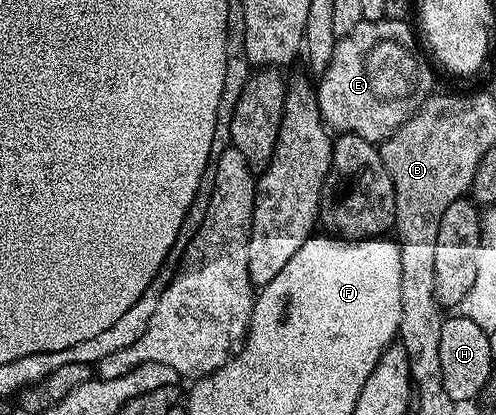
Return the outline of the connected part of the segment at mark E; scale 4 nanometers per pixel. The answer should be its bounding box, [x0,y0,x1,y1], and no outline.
[316,20,435,145]

